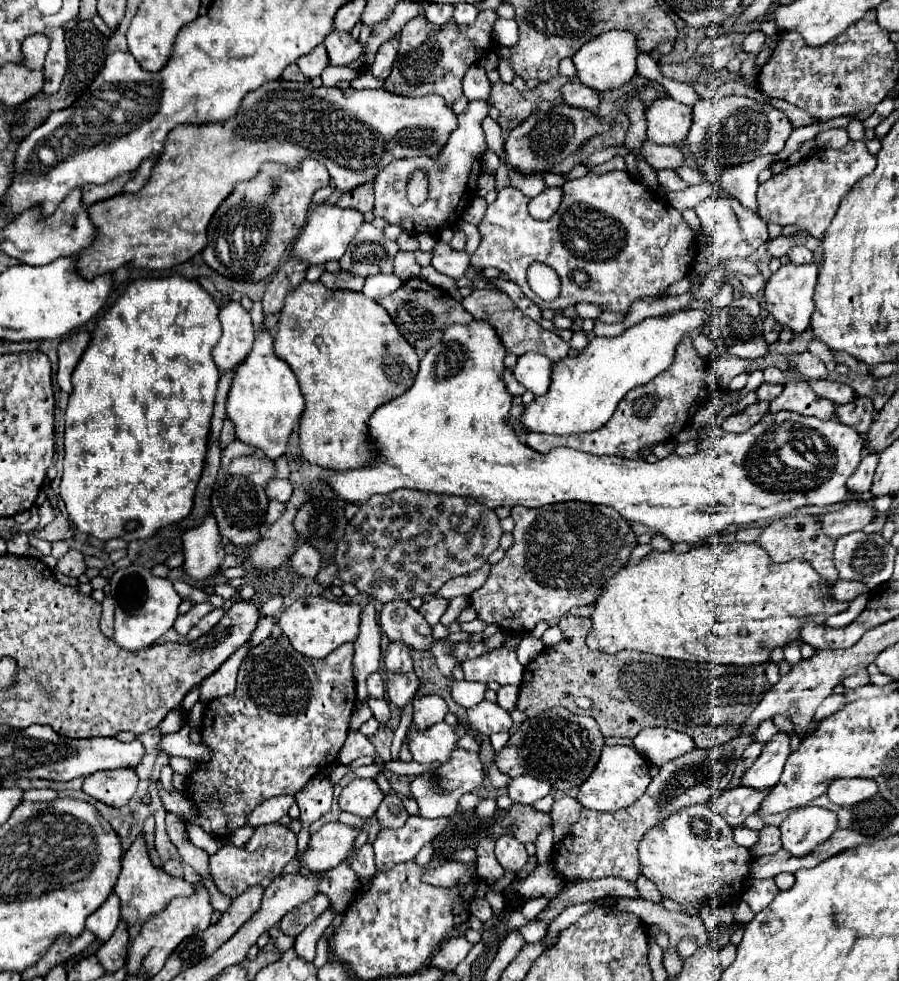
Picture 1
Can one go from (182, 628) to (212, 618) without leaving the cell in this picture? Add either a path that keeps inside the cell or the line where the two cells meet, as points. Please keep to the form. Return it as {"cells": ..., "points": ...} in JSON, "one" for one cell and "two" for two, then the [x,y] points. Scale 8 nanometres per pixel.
{"cells":"two","points":[[186,636],[189,630],[192,630],[193,626],[196,626],[203,616],[212,612],[216,607]]}

